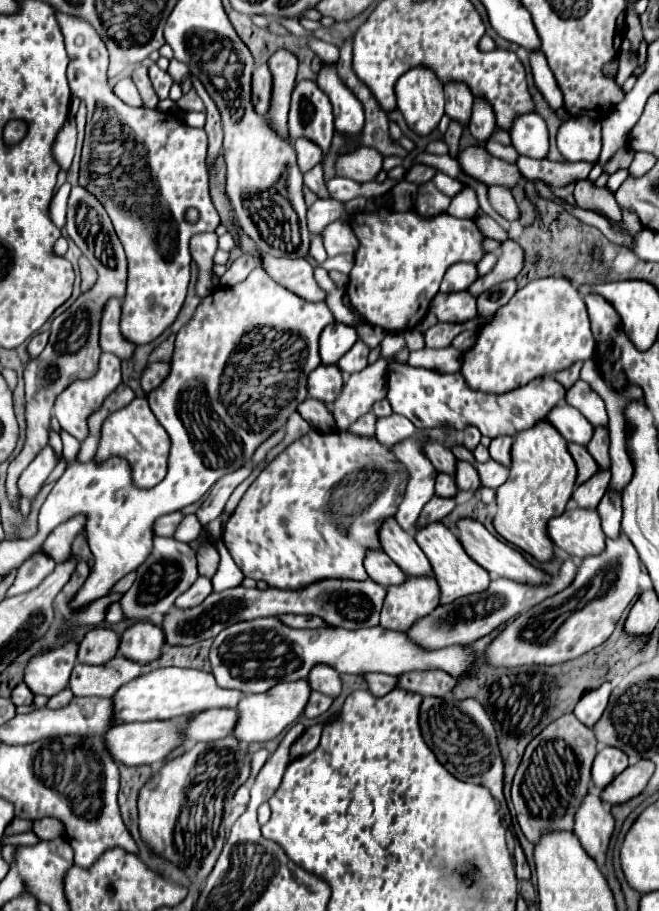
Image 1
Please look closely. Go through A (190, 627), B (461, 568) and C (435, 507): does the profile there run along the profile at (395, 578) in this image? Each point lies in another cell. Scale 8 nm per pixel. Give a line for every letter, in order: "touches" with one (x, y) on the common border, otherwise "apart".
A: touches (377, 583)
B: apart
C: apart

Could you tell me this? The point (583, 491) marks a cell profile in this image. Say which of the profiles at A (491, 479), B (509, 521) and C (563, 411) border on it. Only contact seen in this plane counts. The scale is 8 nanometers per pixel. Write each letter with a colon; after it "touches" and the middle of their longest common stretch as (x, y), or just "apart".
A: apart
B: touches (571, 494)
C: apart

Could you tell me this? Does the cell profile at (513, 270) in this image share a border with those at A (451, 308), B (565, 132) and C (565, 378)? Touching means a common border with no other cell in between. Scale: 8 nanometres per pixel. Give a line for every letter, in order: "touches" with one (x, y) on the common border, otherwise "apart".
A: touches (470, 293)
B: apart
C: apart

